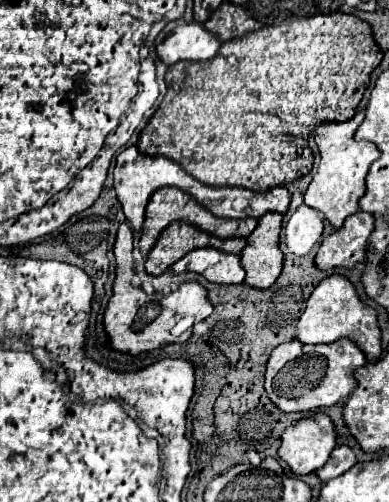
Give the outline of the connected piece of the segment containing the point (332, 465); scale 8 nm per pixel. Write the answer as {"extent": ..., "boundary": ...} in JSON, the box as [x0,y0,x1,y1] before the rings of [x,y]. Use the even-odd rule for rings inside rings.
{"extent":[316,446,356,482],"boundary":[[[338,446],[332,450],[328,462],[320,470],[316,470],[316,476],[320,478],[320,482],[328,482],[328,480],[340,476],[342,472],[350,470],[354,464],[356,464],[354,452],[348,446]]]}

